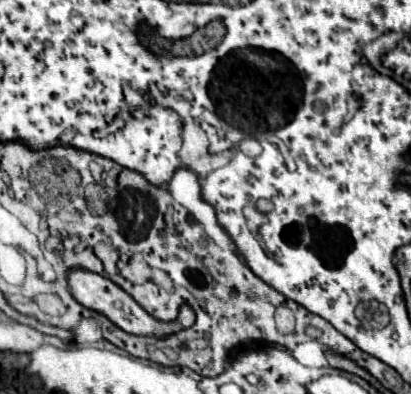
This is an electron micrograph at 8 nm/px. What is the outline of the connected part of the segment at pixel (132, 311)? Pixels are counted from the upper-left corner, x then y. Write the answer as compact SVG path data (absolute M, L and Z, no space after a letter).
M81 267L69 269L69 271L67 271L67 281L69 281L71 295L73 295L83 307L107 315L117 327L121 327L123 331L133 333L133 335L165 337L165 335L169 335L169 333L175 333L175 331L185 329L185 327L191 327L191 325L195 323L195 311L193 311L189 305L183 305L183 307L181 307L177 321L173 321L173 323L159 323L159 321L155 321L151 315L147 315L145 309L139 307L137 301L135 301L129 293L125 293L119 285L115 285L111 279L107 279L107 277L103 277L103 275L97 275L97 273L93 273L93 271L85 271L85 269L81 269Z

